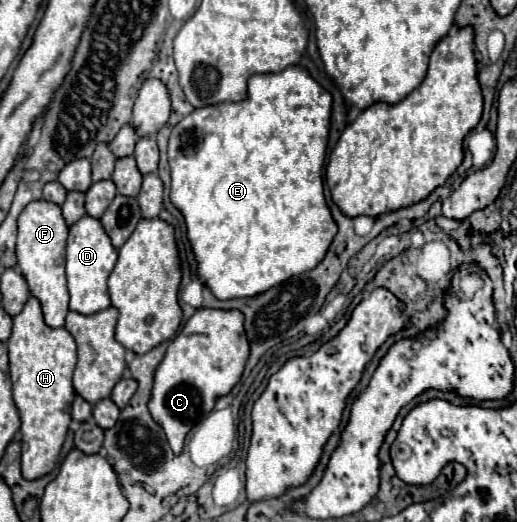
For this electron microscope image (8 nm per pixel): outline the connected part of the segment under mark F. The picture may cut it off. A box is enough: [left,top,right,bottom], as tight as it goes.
[17,201,69,327]

